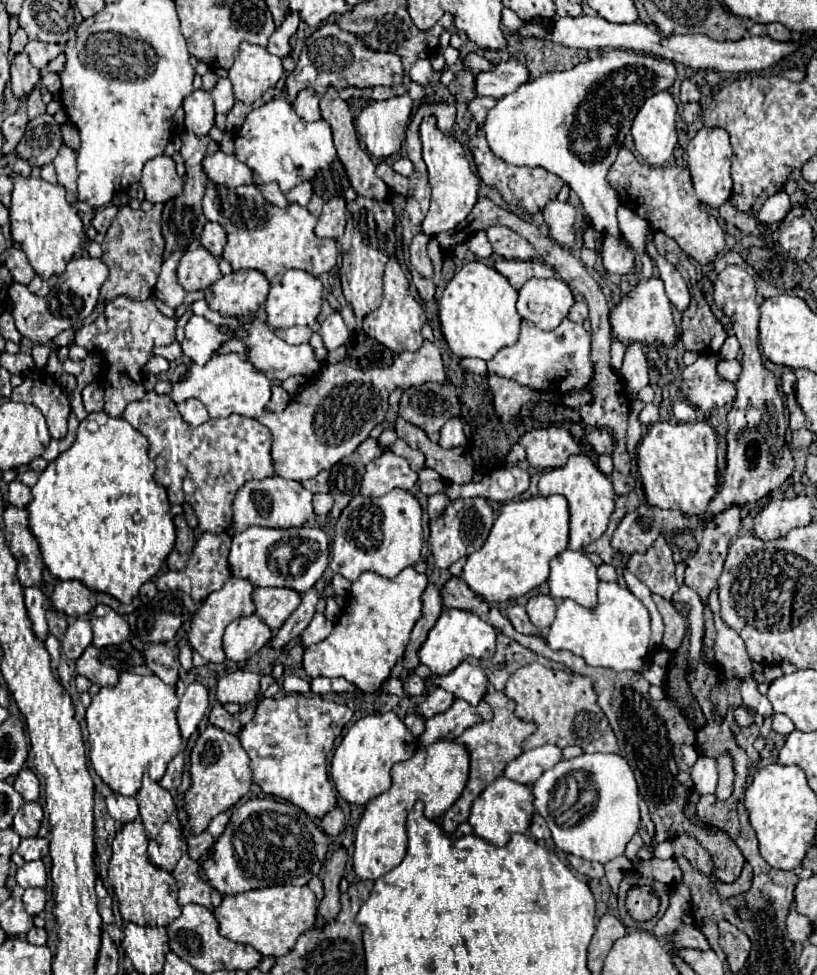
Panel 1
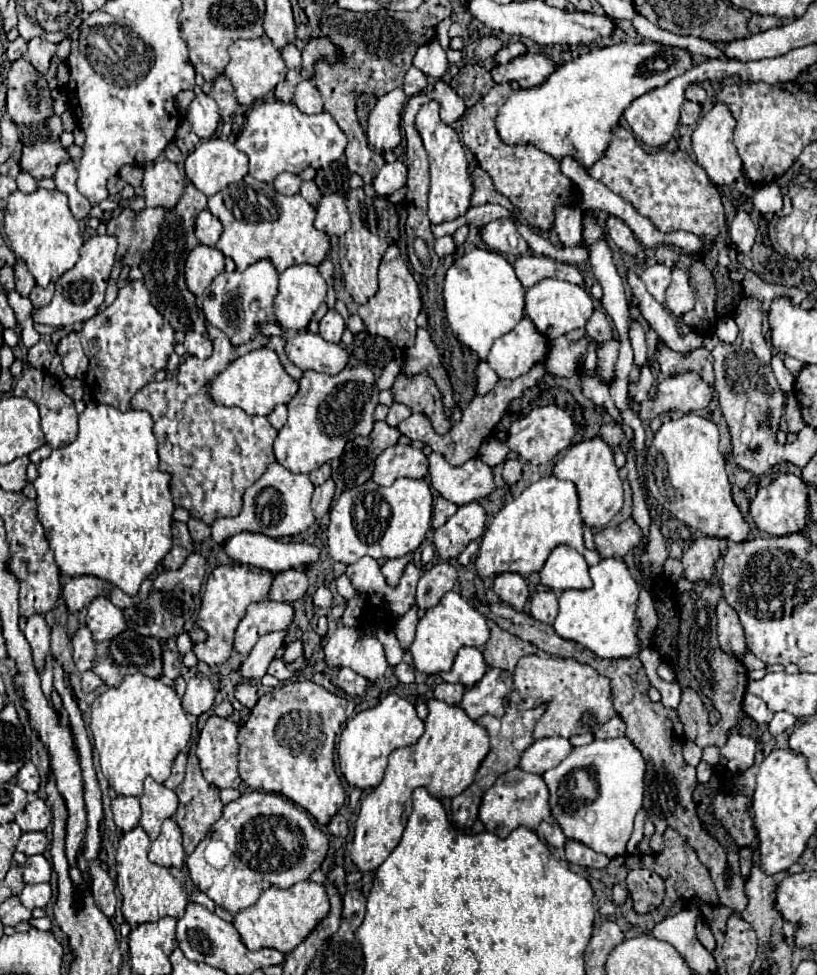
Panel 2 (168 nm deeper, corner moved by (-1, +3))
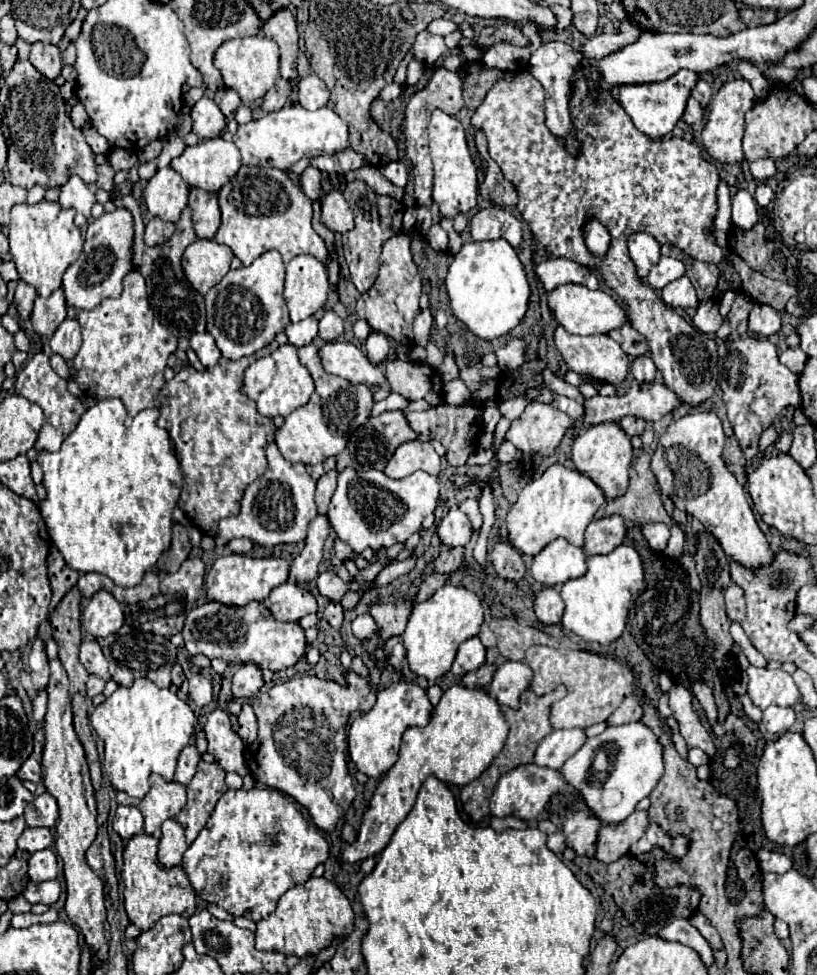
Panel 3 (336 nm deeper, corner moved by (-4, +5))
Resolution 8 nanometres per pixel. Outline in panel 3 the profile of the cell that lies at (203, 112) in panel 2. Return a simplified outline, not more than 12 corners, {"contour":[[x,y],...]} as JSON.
{"contour":[[203,96],[191,110],[193,132],[207,140],[221,134],[225,116]]}

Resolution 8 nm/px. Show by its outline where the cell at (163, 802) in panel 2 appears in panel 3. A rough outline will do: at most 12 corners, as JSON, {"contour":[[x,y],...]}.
{"contour":[[151,776],[139,804],[145,832],[159,838],[161,824],[187,802],[179,782]]}

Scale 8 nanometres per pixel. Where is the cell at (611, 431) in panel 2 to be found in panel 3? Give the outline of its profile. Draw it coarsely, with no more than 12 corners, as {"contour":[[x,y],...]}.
{"contour":[[621,418],[619,424],[629,438],[643,434],[649,426],[641,418]]}

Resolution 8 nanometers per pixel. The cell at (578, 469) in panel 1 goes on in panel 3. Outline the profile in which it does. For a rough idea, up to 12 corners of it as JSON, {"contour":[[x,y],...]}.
{"contour":[[617,422],[575,438],[573,462],[609,500],[625,494],[633,446]]}

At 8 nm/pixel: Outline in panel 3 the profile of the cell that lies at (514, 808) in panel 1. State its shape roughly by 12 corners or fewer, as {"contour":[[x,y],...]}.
{"contour":[[559,770],[503,774],[493,816],[551,820],[593,858],[603,826]]}

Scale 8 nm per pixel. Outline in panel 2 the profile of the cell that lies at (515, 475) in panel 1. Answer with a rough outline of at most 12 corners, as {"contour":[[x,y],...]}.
{"contour":[[506,460],[502,480],[508,486],[522,478],[522,462]]}

